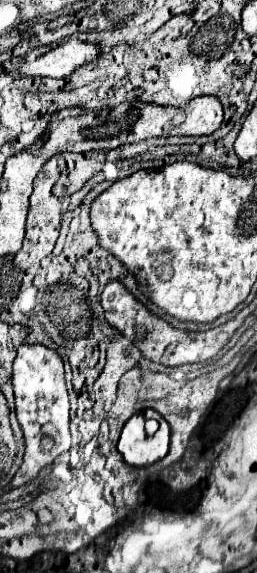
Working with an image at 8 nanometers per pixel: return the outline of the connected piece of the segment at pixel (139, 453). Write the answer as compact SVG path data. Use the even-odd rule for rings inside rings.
M144 410L134 414L120 436L118 452L130 466L150 466L168 454L170 444L170 426L156 410ZM148 418L156 418L160 428L154 436L148 436L144 430L144 422Z

